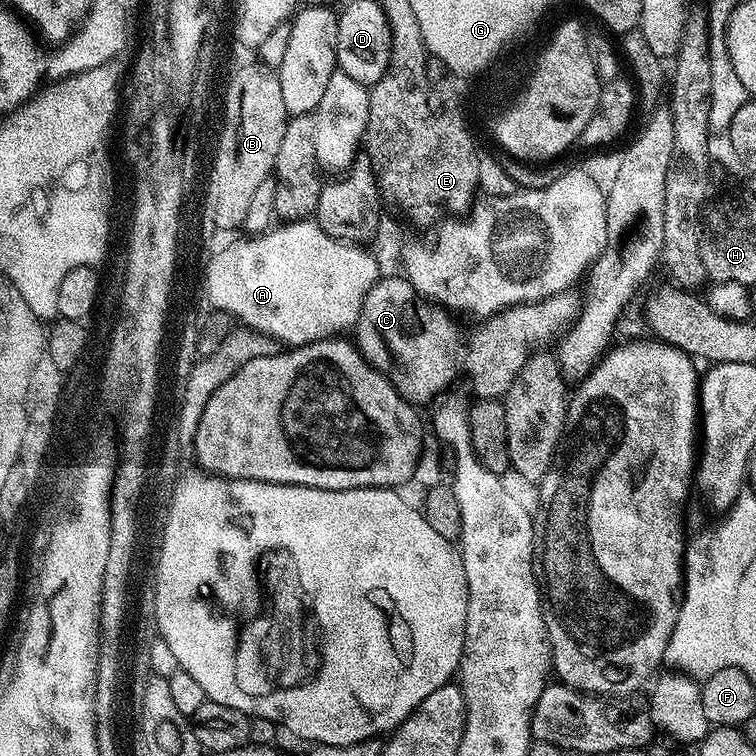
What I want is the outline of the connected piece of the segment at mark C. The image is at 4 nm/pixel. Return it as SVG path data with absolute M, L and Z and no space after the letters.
M396 274L396 276L388 276L385 275L383 278L377 280L376 284L370 290L368 294L365 296L364 305L361 308L360 317L357 318L356 325L354 327L354 335L355 343L358 345L361 352L364 353L365 356L368 357L371 363L375 364L377 368L380 369L381 372L387 375L387 378L394 387L400 391L400 395L405 396L408 401L414 406L421 406L420 404L425 404L425 406L431 405L433 401L437 399L441 394L447 393L449 391L448 388L452 383L455 382L456 379L460 376L460 371L465 368L468 371L468 376L472 379L472 388L477 393L475 394L480 398L500 398L503 397L504 393L508 391L508 387L512 385L514 382L514 378L518 378L518 374L522 370L522 366L526 366L526 362L528 361L529 356L533 355L534 350L544 350L544 348L549 344L549 346L555 345L557 341L559 341L560 337L564 335L565 332L568 331L569 328L572 327L572 324L578 317L580 317L580 311L582 310L582 306L584 305L584 298L581 293L577 291L575 287L570 287L566 289L564 292L559 292L558 294L554 294L553 296L547 296L545 300L538 300L534 304L514 304L511 308L503 308L501 312L495 312L492 316L487 317L483 322L477 323L480 324L476 329L472 332L472 337L468 340L468 345L464 345L464 336L462 333L456 329L456 324L451 315L445 309L431 303L425 303L424 308L424 317L420 320L420 308L416 303L418 303L418 297L416 295L416 291L414 290L414 286L408 280L404 279L403 275Z

